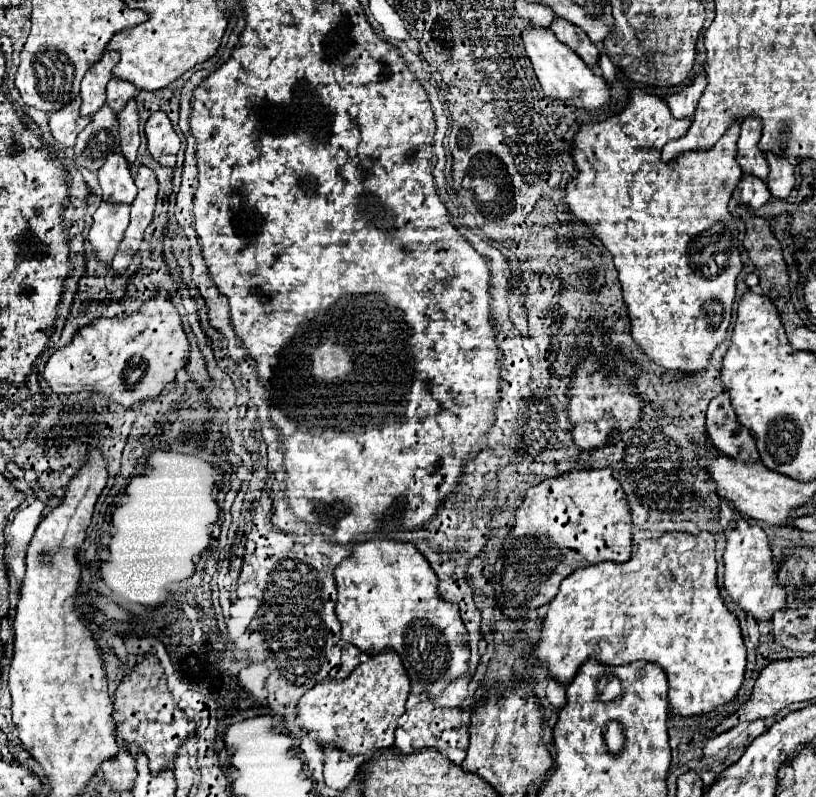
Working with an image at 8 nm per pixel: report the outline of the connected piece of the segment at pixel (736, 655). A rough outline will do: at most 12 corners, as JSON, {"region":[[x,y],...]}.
{"region":[[715,535],[563,579],[531,659],[651,661],[679,715],[745,673]]}

